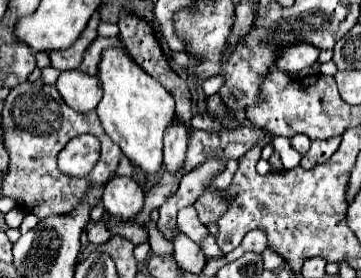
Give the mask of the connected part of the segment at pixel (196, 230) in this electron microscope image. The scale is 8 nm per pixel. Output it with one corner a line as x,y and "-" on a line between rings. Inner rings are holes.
189,205
189,207
185,207
185,209
179,211
179,215
177,215
177,225
179,225
179,229
181,229
185,235
189,235
189,239
193,239
195,243
199,243
199,241
207,235
207,227
199,223
197,211
195,211
193,205

